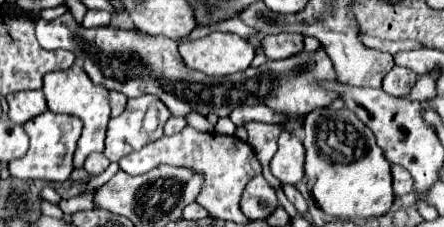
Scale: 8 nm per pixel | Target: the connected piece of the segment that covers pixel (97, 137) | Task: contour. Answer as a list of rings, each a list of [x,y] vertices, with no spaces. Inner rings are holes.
[[[71,66],[67,70],[59,70],[59,72],[49,72],[43,78],[43,88],[41,90],[43,90],[45,98],[47,98],[47,106],[49,106],[51,112],[71,114],[71,116],[79,116],[83,120],[83,134],[79,138],[77,152],[75,152],[75,168],[83,166],[85,158],[91,152],[103,152],[105,130],[107,130],[107,122],[111,118],[109,90],[99,86],[99,84],[93,84],[91,78],[79,66]]]

